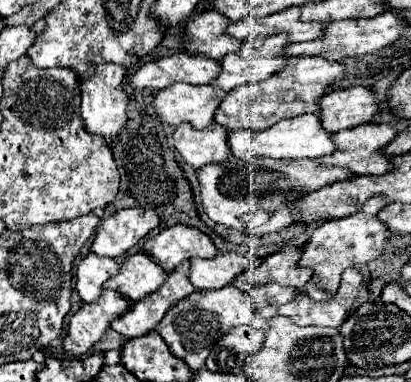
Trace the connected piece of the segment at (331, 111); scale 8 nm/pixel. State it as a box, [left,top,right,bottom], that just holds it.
[320,86,376,134]

